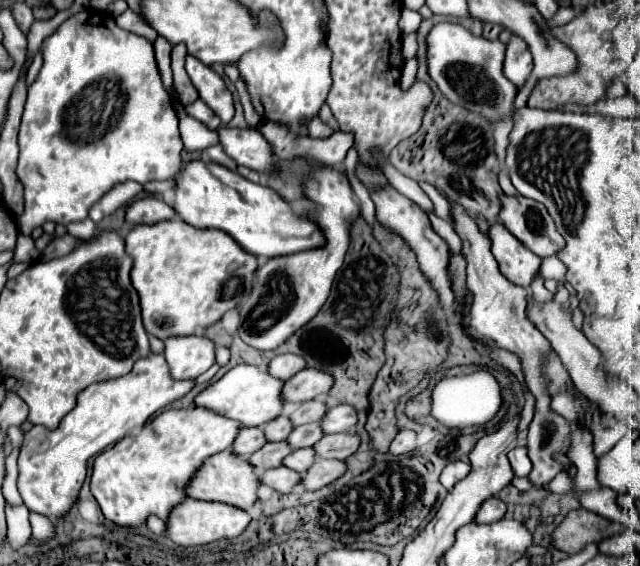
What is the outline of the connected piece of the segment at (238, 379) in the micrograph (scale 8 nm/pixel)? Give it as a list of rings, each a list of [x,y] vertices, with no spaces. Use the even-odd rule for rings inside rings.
[[[239,364],[231,368],[225,376],[221,376],[217,382],[207,386],[203,392],[199,392],[193,404],[199,408],[213,410],[225,418],[237,420],[243,426],[263,426],[269,420],[277,418],[279,412],[283,410],[281,388],[283,382],[269,376],[265,370],[259,370],[257,366],[249,366],[249,364]]]

